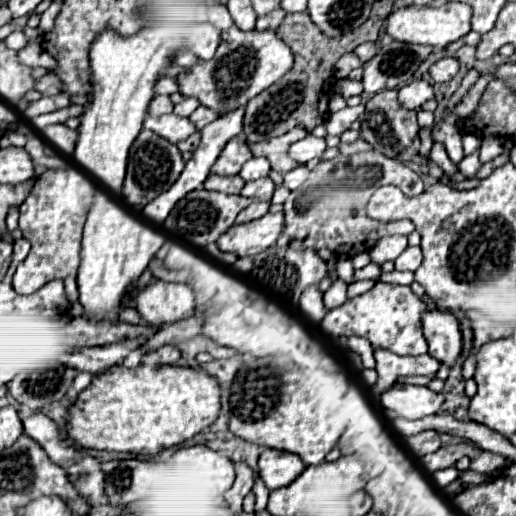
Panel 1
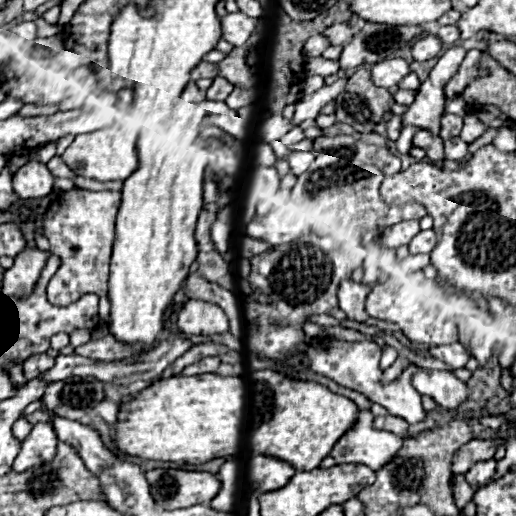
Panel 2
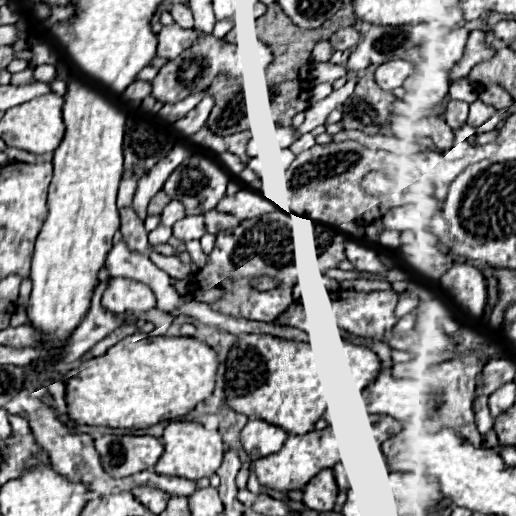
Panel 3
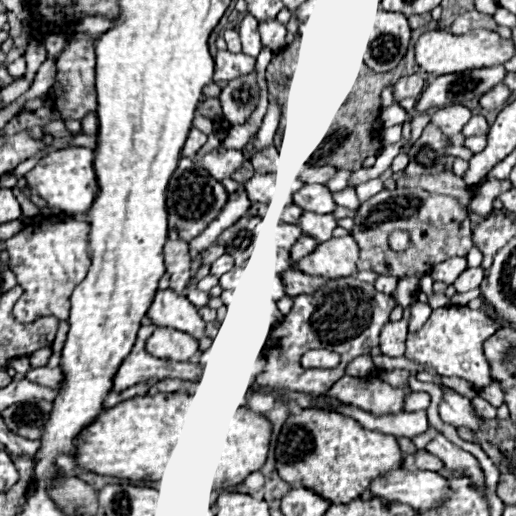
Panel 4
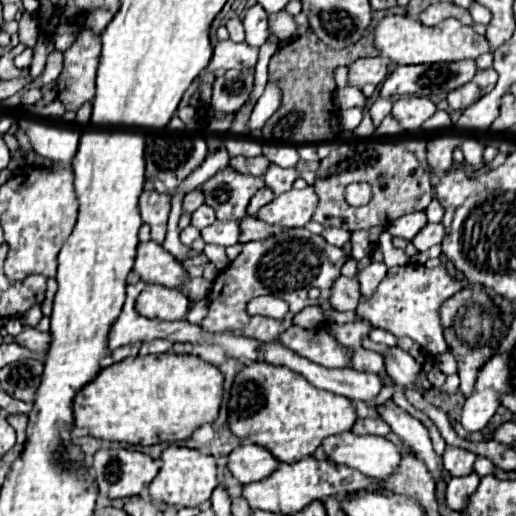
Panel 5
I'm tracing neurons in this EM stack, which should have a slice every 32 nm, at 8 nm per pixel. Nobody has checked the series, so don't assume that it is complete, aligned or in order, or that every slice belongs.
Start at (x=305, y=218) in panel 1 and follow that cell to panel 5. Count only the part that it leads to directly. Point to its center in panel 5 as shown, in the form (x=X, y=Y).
(x=400, y=188)

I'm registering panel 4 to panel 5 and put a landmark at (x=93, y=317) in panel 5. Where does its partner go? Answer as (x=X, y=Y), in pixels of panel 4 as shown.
(x=102, y=357)

